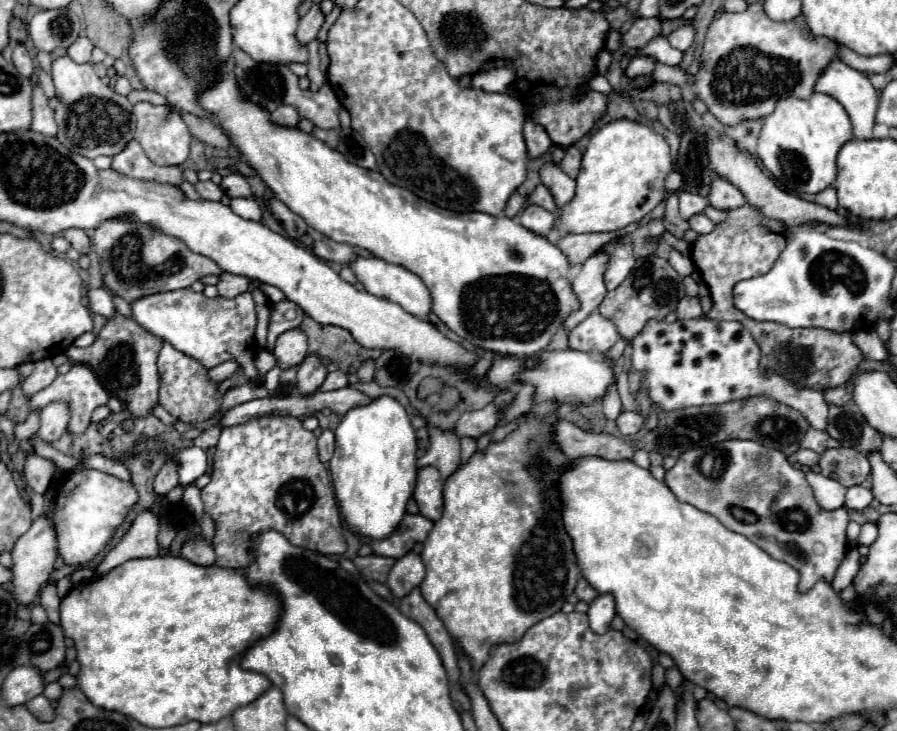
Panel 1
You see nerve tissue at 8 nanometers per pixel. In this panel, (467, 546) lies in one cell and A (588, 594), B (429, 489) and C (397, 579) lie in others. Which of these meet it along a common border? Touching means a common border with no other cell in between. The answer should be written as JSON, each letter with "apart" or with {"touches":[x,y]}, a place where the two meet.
{"A":{"touches":[575,587]},"B":{"touches":[442,502]},"C":{"touches":[424,570]}}

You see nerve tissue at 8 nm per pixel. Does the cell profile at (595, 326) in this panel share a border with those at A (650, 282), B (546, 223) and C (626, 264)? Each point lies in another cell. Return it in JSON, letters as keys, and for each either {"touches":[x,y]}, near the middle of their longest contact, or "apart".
{"A":{"touches":[611,322]},"B":"apart","C":"apart"}

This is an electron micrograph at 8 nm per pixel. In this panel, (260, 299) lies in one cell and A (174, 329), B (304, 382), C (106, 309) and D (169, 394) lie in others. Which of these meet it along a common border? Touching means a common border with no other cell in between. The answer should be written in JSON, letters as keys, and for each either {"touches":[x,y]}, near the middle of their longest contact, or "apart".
{"A":{"touches":[256,321]},"B":"apart","C":"apart","D":"apart"}

